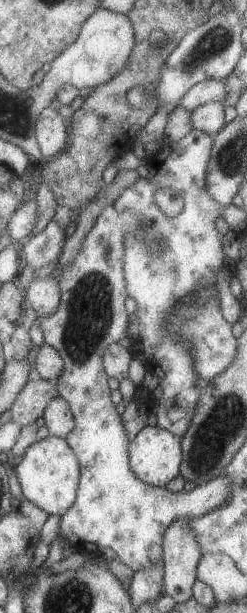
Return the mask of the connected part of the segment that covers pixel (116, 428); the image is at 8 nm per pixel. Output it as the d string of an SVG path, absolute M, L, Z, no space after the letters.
M112 204L104 205L83 238L80 250L57 280L60 291L57 309L39 319L44 344L55 348L63 360L62 374L57 378L57 394L67 402L74 419L74 428L65 441L79 462L77 493L72 506L61 514L59 534L76 548L80 548L82 544L94 544L97 552L100 548L111 548L116 559L133 571L154 566L161 560L163 534L174 519L199 517L216 510L227 503L231 493L231 480L224 475L218 475L203 485L196 485L188 492L173 493L166 487L147 485L130 468L127 453L130 439L121 416L116 413L115 406L110 401L110 389L106 383L108 376L103 369L103 352L109 344L126 341L129 315L124 307L127 292L123 277L123 236L126 232L134 233L138 228L139 218L134 213L119 213Z

